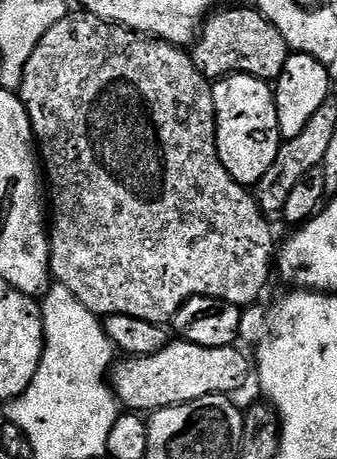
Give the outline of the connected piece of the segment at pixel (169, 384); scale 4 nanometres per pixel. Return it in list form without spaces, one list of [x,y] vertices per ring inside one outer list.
[[[172,339],[157,354],[124,359],[114,365],[109,376],[109,384],[120,405],[135,414],[160,412],[162,408],[172,408],[185,402],[193,402],[206,396],[225,396],[235,391],[247,380],[247,360],[238,352],[238,347],[210,348],[197,346],[188,340]]]

